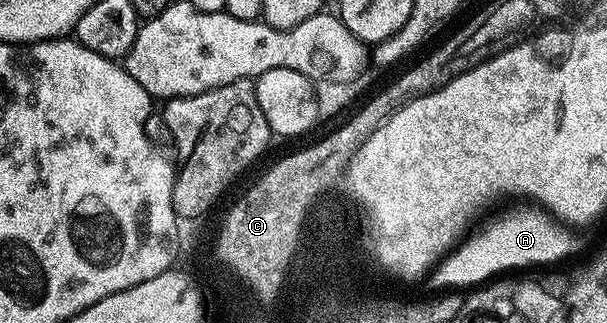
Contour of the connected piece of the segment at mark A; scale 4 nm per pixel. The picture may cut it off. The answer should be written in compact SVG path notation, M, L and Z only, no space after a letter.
M524 206L522 210L516 210L506 214L503 218L492 221L482 232L473 233L467 237L458 247L454 248L447 256L440 261L429 275L428 283L436 289L436 292L449 292L455 290L468 290L479 287L500 275L509 273L508 270L518 268L530 268L532 266L546 266L556 264L564 259L568 260L578 255L584 248L581 240L574 236L565 225L560 224L553 217L548 215L541 208Z

